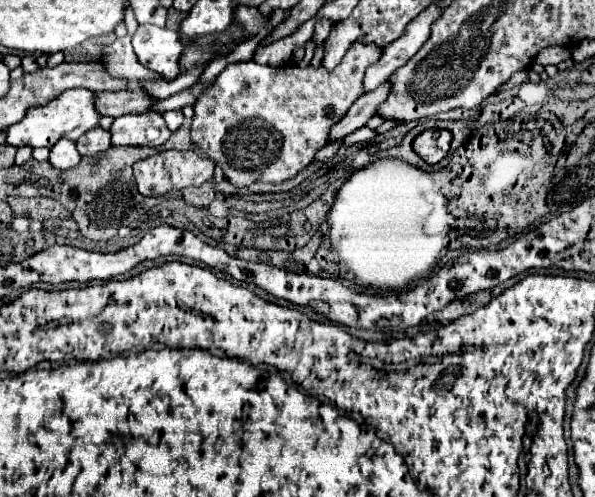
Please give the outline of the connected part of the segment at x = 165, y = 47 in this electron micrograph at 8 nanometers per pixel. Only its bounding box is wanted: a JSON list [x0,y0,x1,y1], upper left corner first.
[132,26,182,78]

